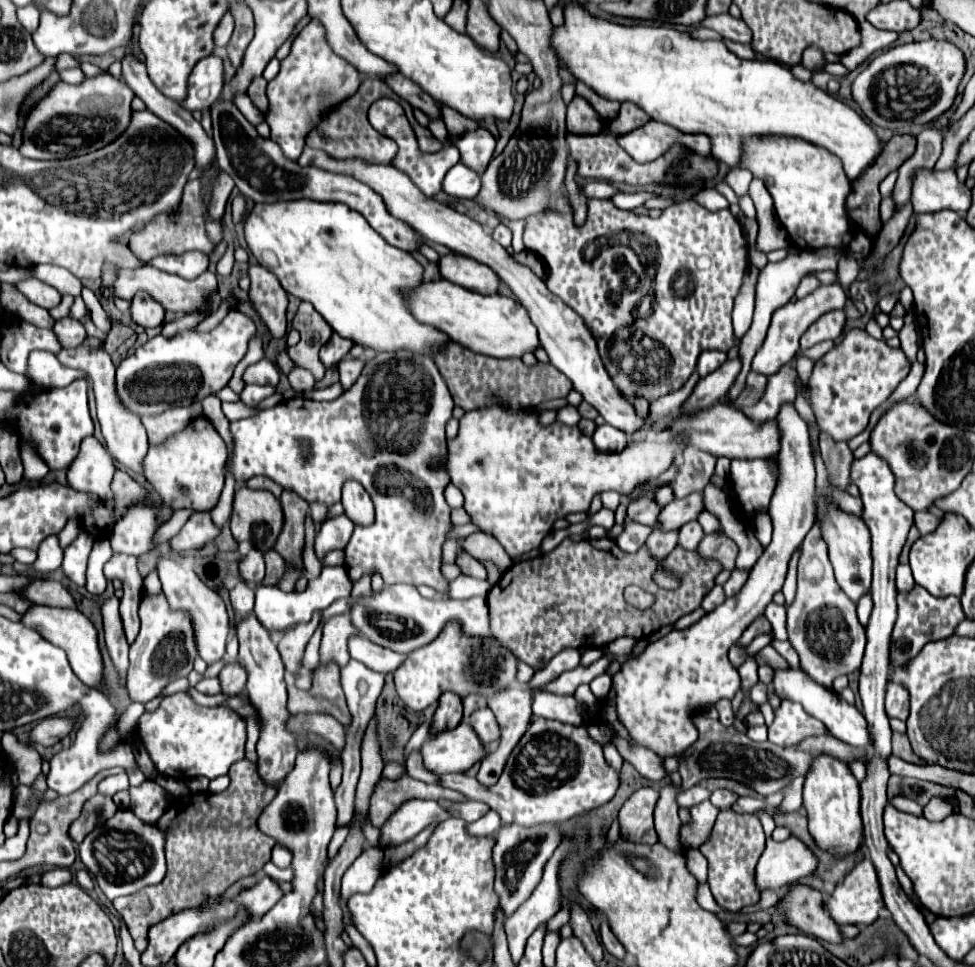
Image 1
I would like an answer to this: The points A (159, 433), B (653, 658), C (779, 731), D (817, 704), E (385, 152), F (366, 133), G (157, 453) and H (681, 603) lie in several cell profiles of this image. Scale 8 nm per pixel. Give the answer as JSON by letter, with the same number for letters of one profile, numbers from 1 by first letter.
{"A":1,"B":2,"C":3,"D":4,"E":5,"F":5,"G":6,"H":7}

